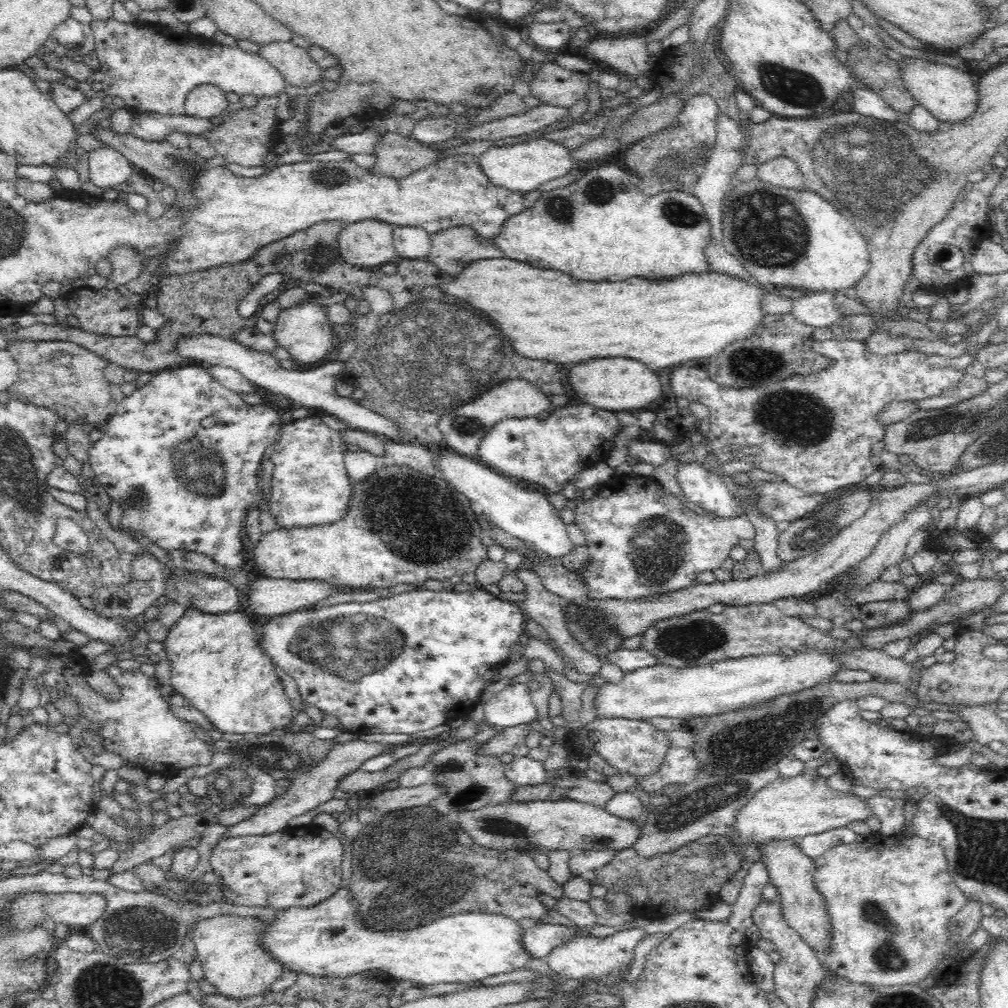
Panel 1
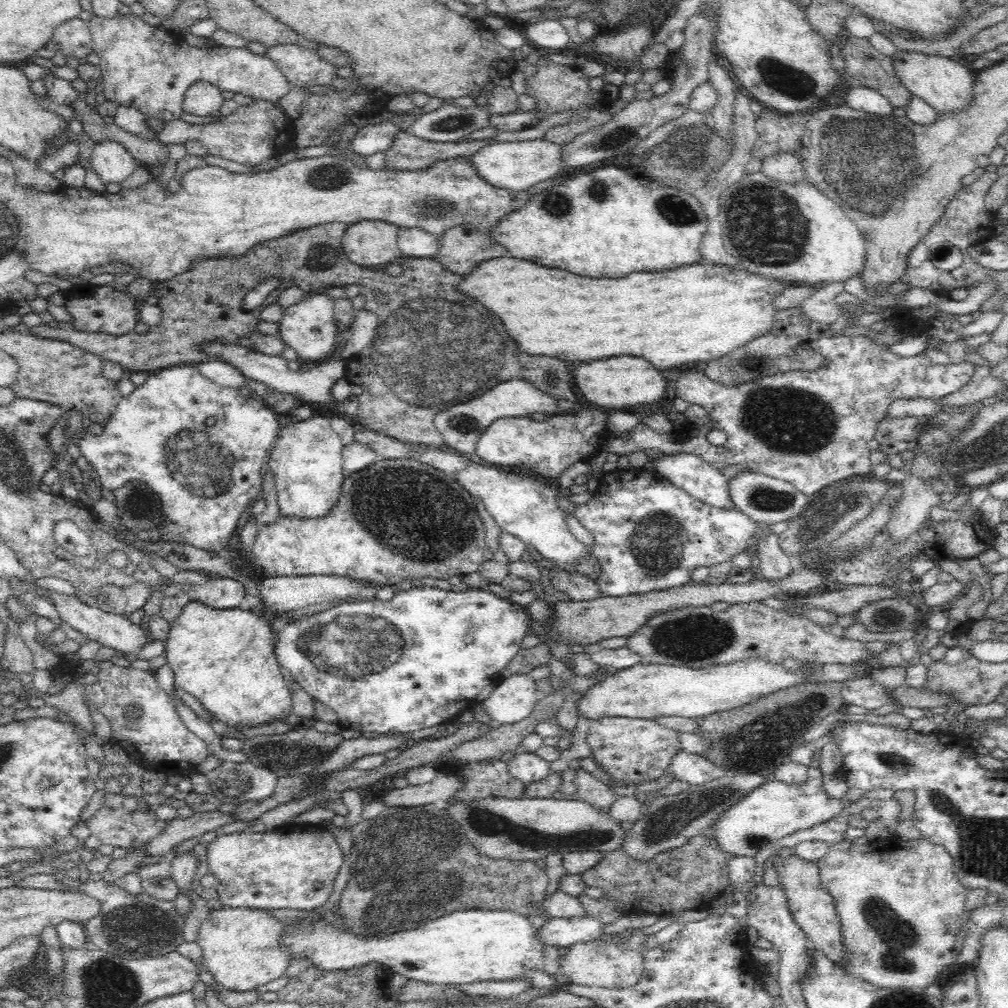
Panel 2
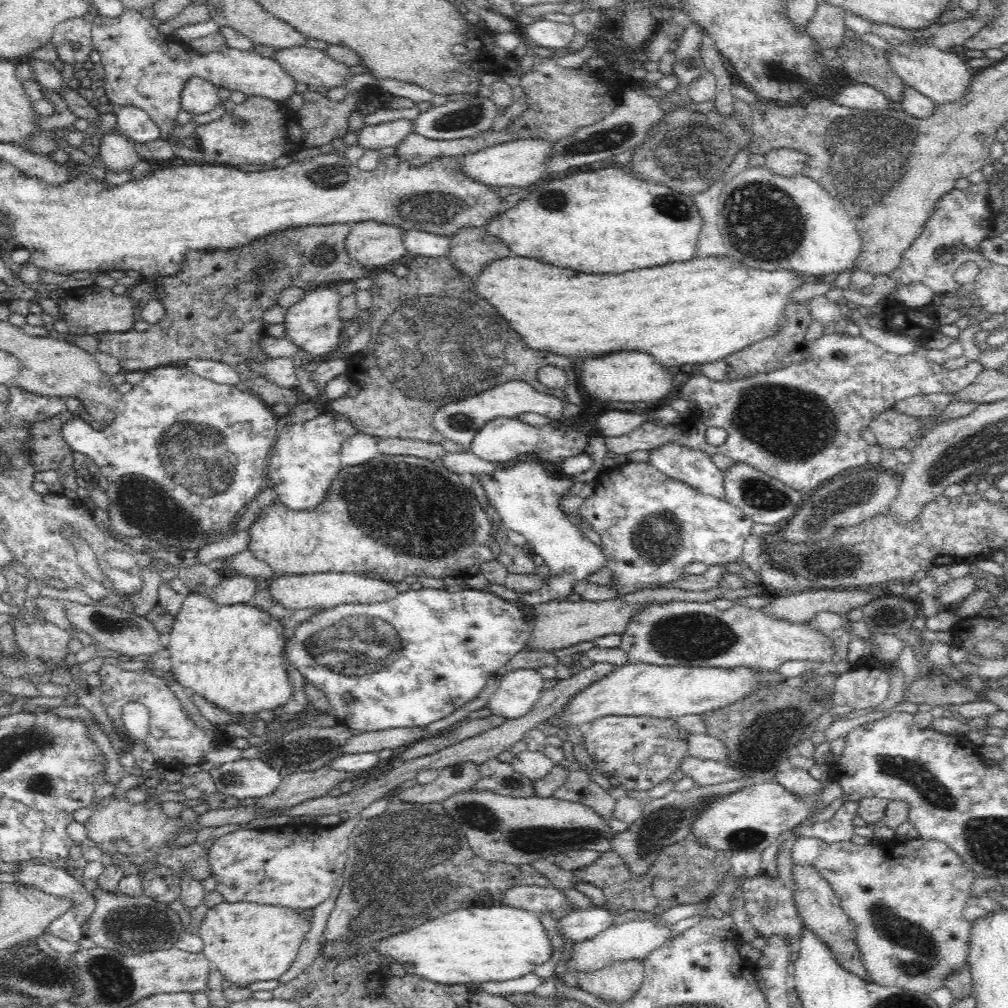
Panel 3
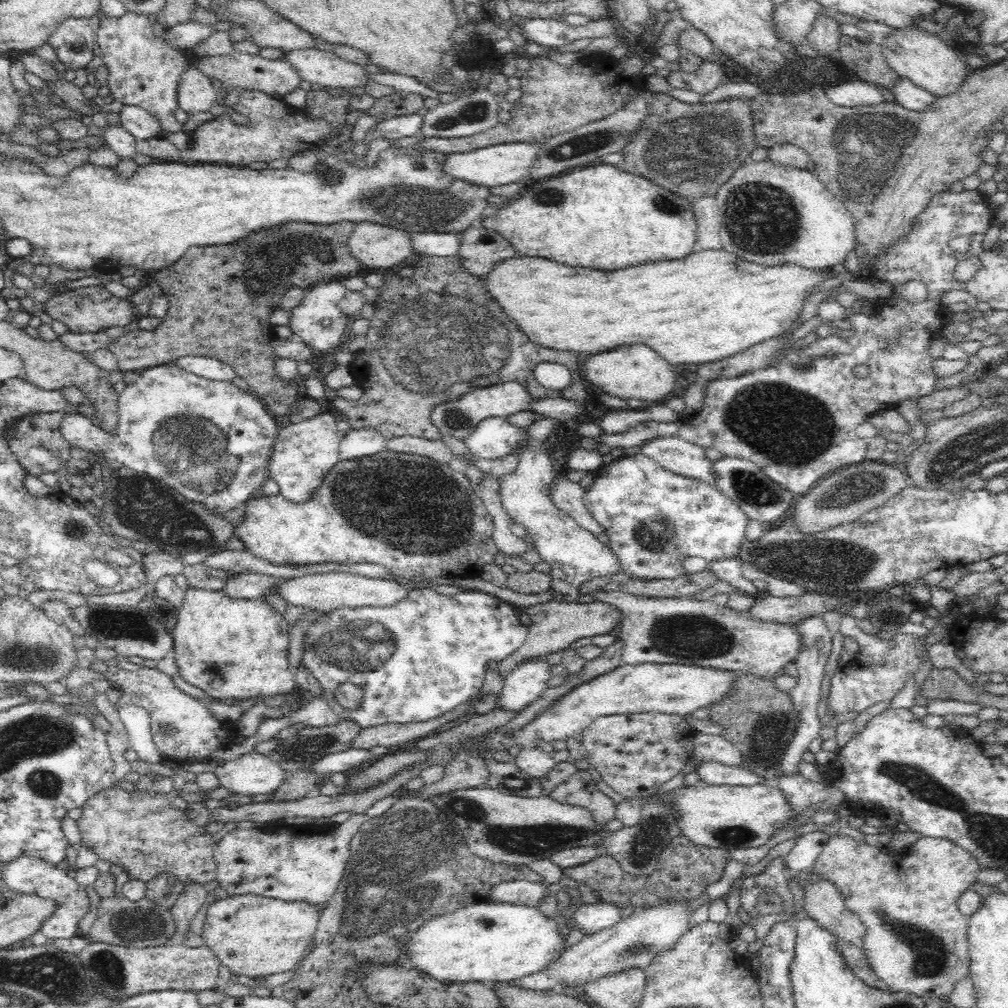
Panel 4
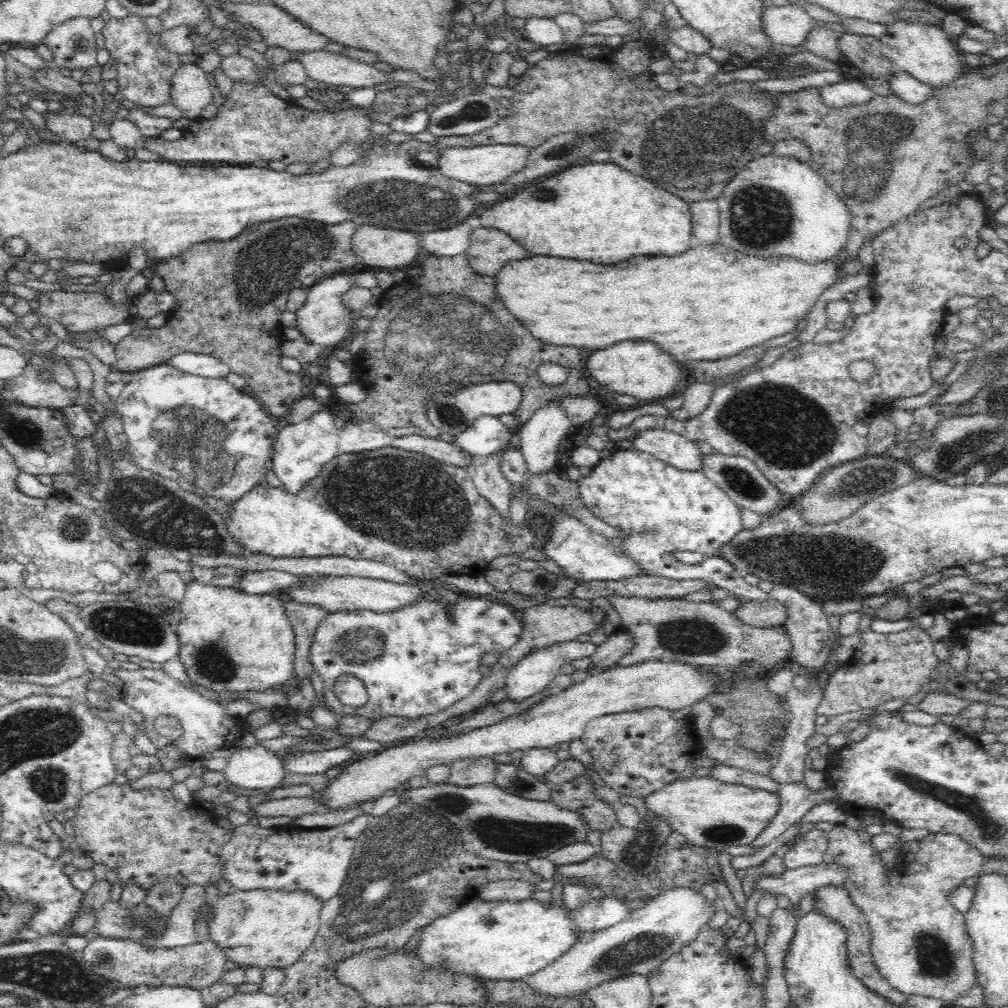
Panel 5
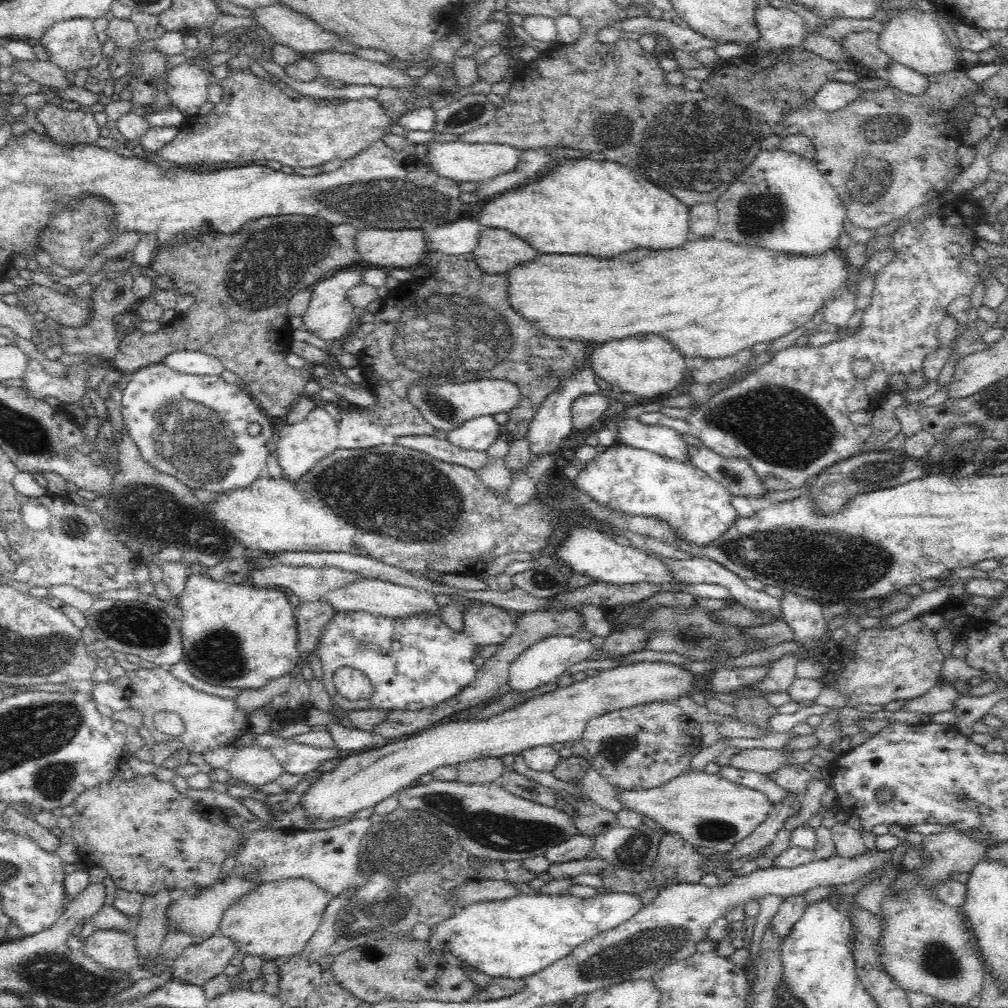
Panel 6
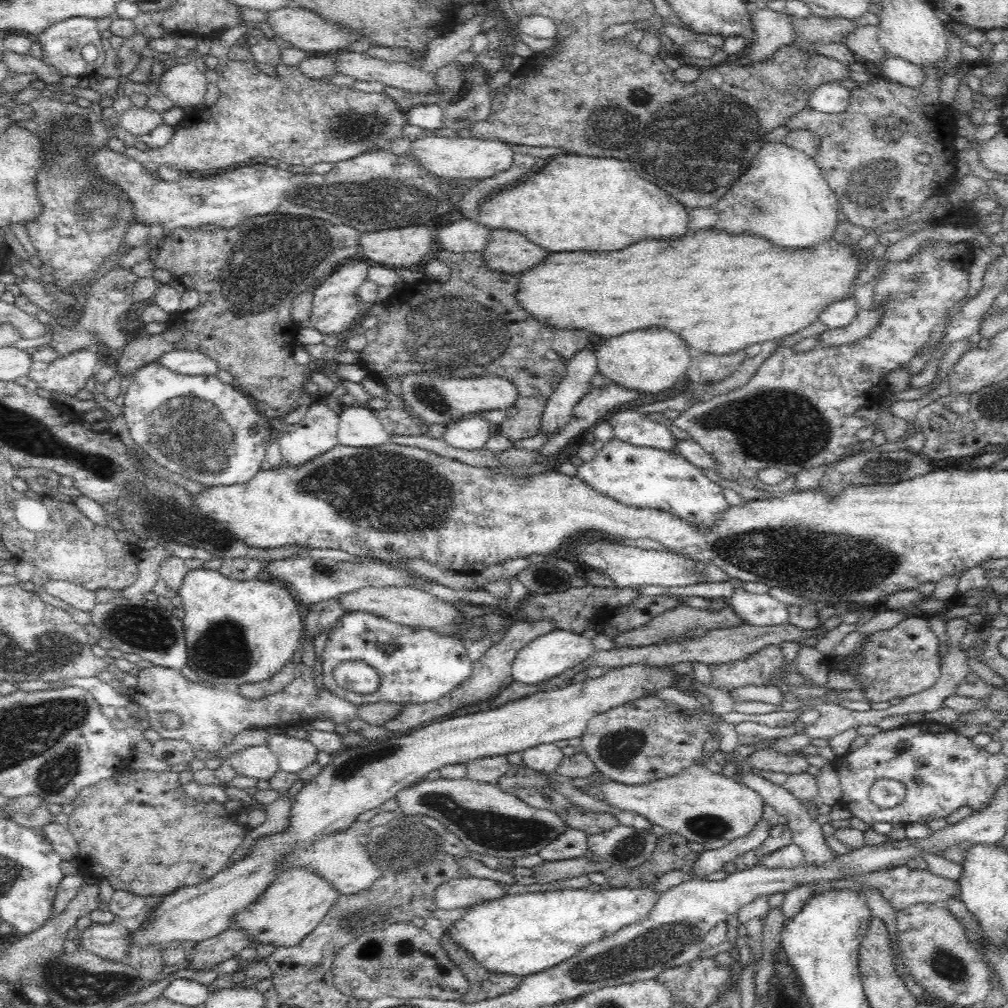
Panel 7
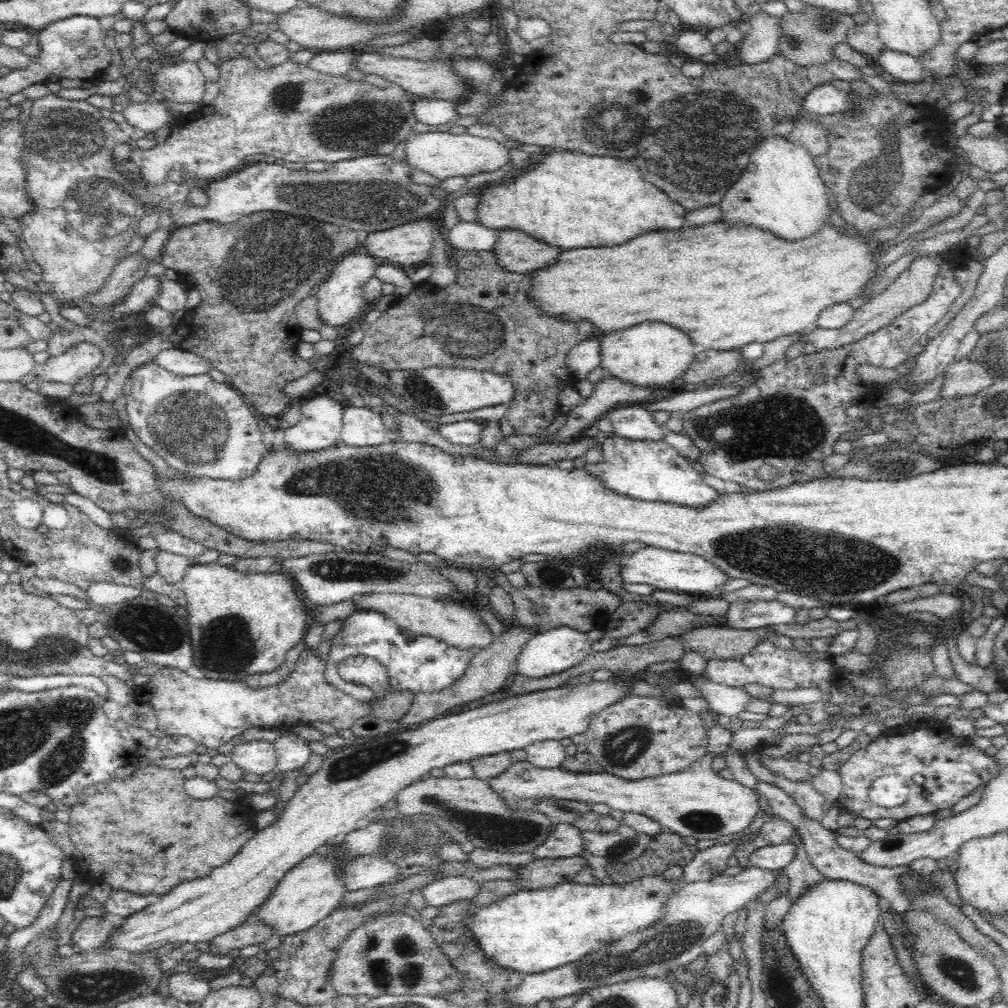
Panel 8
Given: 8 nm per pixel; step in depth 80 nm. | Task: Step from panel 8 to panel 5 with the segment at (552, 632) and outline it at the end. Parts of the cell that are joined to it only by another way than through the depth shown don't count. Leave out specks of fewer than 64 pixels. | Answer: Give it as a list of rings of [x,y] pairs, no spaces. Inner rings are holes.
[[[574,639],[568,640],[568,642],[554,642],[550,646],[538,648],[538,650],[530,652],[530,654],[522,656],[509,670],[505,684],[506,697],[514,702],[518,702],[518,700],[524,700],[526,696],[536,694],[538,690],[546,688],[552,682],[552,679],[562,672],[561,668],[564,664],[569,664],[578,658],[584,658],[584,656],[591,656],[596,649],[596,644],[590,641],[580,642]]]

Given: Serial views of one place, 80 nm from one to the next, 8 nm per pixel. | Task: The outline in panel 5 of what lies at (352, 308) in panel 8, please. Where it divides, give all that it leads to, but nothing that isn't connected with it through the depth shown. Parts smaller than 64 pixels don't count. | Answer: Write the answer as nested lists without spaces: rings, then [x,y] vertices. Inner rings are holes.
[[[358,270],[338,272],[330,278],[314,283],[307,289],[306,304],[295,314],[298,317],[298,329],[310,343],[318,344],[320,347],[335,348],[354,331],[356,315],[342,303],[342,294],[356,285],[355,276]]]

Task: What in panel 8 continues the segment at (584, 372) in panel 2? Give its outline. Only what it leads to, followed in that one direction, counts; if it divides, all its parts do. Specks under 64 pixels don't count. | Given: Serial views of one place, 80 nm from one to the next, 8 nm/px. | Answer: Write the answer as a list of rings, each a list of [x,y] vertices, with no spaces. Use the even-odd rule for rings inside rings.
[[[642,322],[625,330],[608,333],[602,340],[601,366],[616,379],[652,389],[669,389],[694,362],[699,348],[676,326],[664,322]]]

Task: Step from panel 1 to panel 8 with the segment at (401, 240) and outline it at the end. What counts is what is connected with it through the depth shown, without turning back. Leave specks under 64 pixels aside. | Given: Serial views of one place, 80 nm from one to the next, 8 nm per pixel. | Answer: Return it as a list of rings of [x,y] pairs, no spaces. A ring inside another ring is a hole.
[[[456,221],[445,235],[450,248],[458,250],[493,250],[499,229],[488,228],[476,221]]]

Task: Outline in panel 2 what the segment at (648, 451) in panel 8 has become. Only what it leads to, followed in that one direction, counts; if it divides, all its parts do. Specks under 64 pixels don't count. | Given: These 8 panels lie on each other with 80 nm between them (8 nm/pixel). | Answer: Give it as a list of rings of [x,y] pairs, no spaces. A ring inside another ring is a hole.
[[[644,467],[604,471],[597,479],[593,498],[579,504],[575,508],[575,516],[594,536],[591,551],[602,567],[602,576],[595,581],[604,596],[628,596],[682,586],[690,580],[694,568],[709,568],[730,561],[733,556],[743,552],[757,525],[734,506],[718,508],[706,504],[690,496],[654,468]]]

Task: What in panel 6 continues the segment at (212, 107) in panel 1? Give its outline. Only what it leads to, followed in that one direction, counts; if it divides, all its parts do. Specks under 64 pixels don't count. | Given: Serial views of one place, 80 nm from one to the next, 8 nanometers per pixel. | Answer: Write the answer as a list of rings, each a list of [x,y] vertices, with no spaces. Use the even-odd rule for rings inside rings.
[[[192,61],[178,64],[166,76],[170,104],[179,108],[185,118],[198,115],[198,108],[208,103],[207,73]]]

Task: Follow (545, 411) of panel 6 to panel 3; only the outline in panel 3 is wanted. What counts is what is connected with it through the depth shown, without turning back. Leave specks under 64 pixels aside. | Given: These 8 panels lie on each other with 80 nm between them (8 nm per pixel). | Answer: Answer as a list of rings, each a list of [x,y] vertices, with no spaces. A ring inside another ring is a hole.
[[[534,457],[515,461],[492,474],[479,473],[479,478],[487,500],[500,515],[503,526],[525,536],[529,550],[542,556],[544,564],[550,569],[546,588],[521,593],[519,605],[526,609],[542,602],[566,600],[578,582],[591,579],[597,570],[607,567],[607,558],[600,545],[588,539],[576,524],[571,523],[566,512],[558,504],[558,496],[572,486],[572,480],[556,476],[548,464]]]

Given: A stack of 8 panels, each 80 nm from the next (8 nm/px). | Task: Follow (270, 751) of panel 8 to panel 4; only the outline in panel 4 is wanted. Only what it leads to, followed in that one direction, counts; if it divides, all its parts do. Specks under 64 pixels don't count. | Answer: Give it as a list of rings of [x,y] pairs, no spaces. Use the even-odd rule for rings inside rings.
[[[255,749],[240,755],[236,759],[227,760],[219,768],[214,768],[214,773],[220,780],[222,787],[243,796],[272,793],[278,790],[285,780],[285,772],[278,763],[271,760],[268,755],[259,753]]]

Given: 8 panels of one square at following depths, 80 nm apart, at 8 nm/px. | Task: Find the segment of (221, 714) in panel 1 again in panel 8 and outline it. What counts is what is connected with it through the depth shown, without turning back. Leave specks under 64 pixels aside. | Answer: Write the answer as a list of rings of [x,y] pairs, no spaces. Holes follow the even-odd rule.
[[[192,560],[192,564],[186,569],[182,581],[176,585],[183,592],[187,598],[187,621],[189,624],[189,631],[194,651],[194,665],[198,666],[206,678],[213,678],[214,680],[244,680],[250,674],[258,674],[258,672],[270,672],[274,668],[280,666],[285,660],[286,653],[298,642],[305,637],[306,628],[311,623],[312,613],[311,606],[304,600],[303,596],[298,590],[298,585],[290,574],[285,572],[244,572],[243,570],[236,570],[230,565],[220,565],[220,563],[197,563]]]

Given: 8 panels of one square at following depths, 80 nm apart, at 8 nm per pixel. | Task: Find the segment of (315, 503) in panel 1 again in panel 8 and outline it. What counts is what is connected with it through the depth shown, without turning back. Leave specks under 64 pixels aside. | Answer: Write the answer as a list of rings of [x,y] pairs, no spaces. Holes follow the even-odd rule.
[[[319,390],[316,396],[305,400],[296,426],[280,432],[282,443],[298,453],[323,450],[340,440],[344,404]]]

